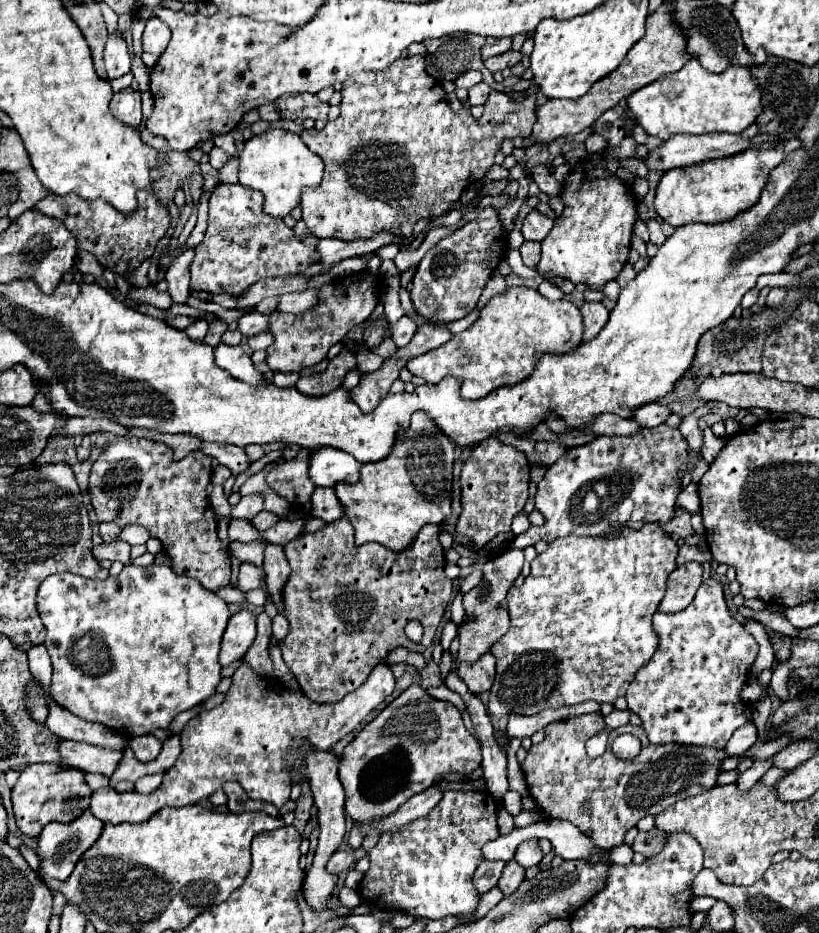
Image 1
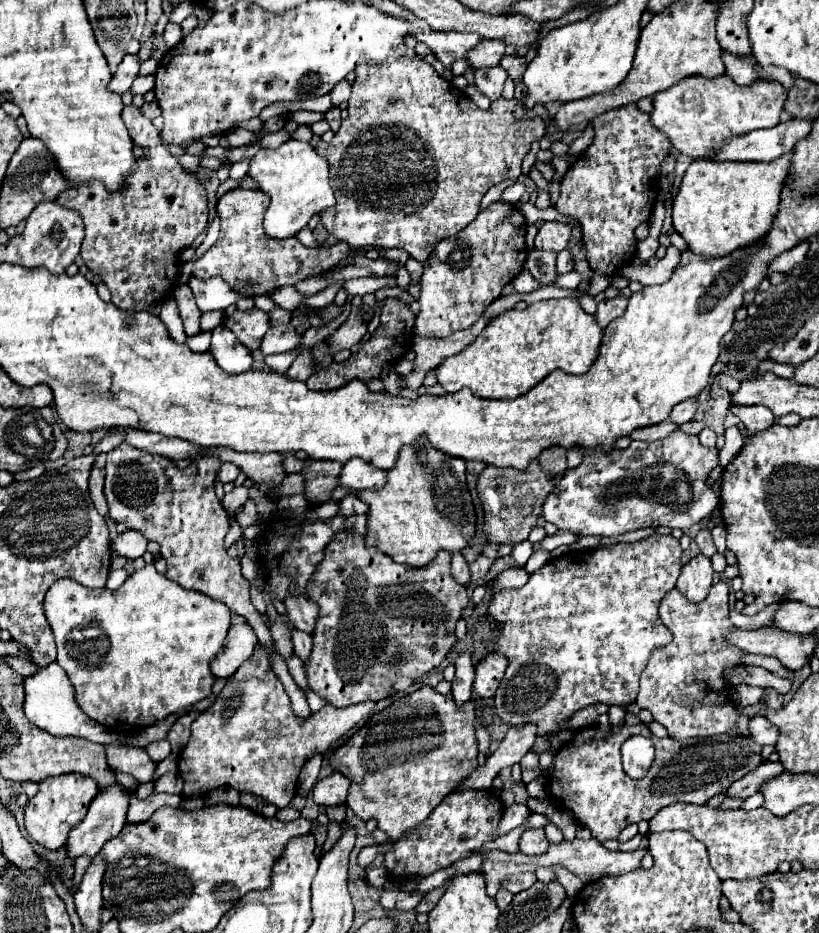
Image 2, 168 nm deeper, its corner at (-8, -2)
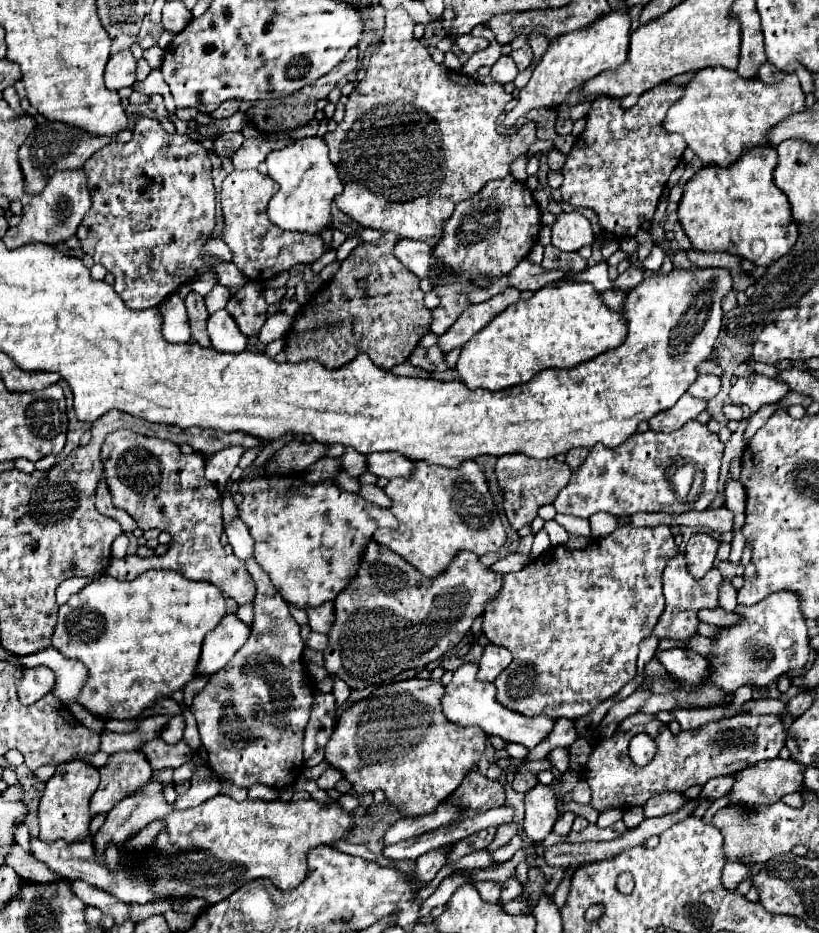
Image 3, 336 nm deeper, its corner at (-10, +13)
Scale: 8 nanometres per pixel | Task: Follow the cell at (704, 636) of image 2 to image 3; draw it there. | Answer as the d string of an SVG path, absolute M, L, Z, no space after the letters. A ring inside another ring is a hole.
M678 553L674 559L668 561L666 569L664 569L664 577L662 577L662 583L664 583L664 597L666 597L666 609L662 613L662 617L658 619L658 625L654 627L654 635L658 639L690 639L696 635L696 627L698 627L698 611L708 607L708 609L716 609L718 607L718 589L720 589L720 583L724 581L722 573L712 567L710 573L706 573L706 577L702 579L694 579L690 577L688 569L686 569L686 559L684 559L684 553Z

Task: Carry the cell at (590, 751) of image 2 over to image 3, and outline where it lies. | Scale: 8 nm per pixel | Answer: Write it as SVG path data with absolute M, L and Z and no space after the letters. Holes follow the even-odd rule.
M740 713L740 715L730 717L730 719L720 719L716 723L706 723L702 727L694 729L694 731L682 731L680 735L672 735L668 725L664 725L658 719L654 719L648 725L632 727L632 731L628 731L628 733L618 731L618 733L614 733L612 739L602 739L600 743L596 743L596 747L592 749L592 753L588 757L588 765L586 765L584 773L586 773L586 781L592 789L592 805L598 811L604 811L608 807L628 809L628 807L634 807L634 805L644 805L656 793L666 793L666 791L682 793L692 785L706 785L714 777L732 775L738 769L756 765L758 761L778 757L780 749L786 745L786 733L788 731L784 729L780 715L748 715L748 713ZM638 733L646 733L656 741L656 755L646 767L636 769L634 761L628 755L628 743Z

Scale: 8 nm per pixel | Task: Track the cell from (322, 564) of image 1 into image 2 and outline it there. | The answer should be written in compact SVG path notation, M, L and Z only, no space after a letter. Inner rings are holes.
M340 530L324 548L324 560L316 566L312 580L306 584L306 598L318 604L318 620L312 632L312 654L304 662L310 690L336 708L366 700L382 700L392 684L396 692L404 692L412 682L438 668L454 646L454 626L468 604L466 586L458 584L450 574L450 554L438 552L428 568L408 568L394 562L378 548L368 548L364 536L352 530Z

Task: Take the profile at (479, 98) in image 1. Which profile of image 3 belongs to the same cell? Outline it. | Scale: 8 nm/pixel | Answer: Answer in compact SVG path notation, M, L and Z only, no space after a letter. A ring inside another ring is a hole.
M500 57L494 65L492 65L492 73L490 73L496 81L500 81L502 85L508 81L514 81L514 77L518 75L518 67L514 65L512 57Z

